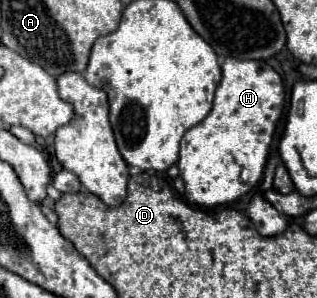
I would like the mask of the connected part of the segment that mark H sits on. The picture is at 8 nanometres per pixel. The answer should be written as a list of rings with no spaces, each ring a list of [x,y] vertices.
[[[226,57],[214,107],[206,121],[186,131],[180,141],[178,169],[186,187],[186,201],[196,207],[232,203],[263,177],[276,125],[284,113],[282,77],[266,61]]]

